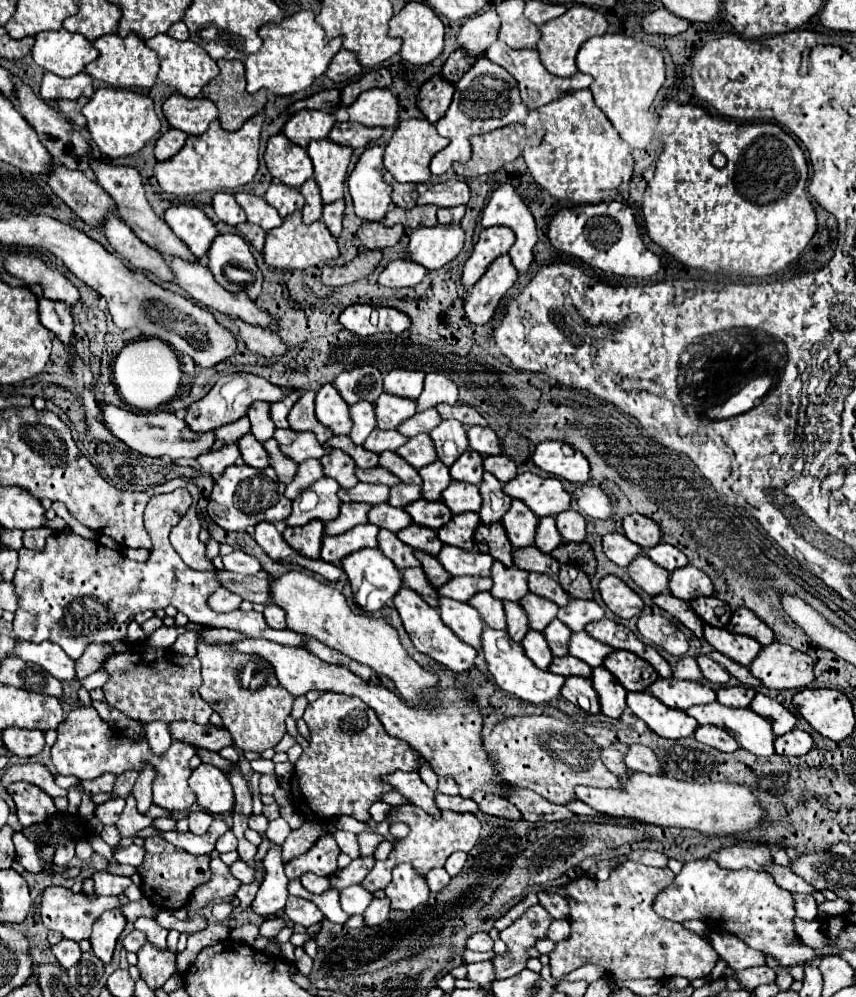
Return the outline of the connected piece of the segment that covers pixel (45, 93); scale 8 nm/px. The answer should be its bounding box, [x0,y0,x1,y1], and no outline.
[40,73,92,99]

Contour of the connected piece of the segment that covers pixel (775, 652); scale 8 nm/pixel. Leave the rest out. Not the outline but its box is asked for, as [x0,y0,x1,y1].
[748,641,814,689]

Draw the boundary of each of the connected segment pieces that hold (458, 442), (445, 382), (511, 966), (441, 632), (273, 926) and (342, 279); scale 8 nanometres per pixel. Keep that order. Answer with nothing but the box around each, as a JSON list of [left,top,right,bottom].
[[430,421,468,467],[416,373,458,411],[492,903,552,979],[394,587,476,673],[260,917,284,937],[322,249,382,287]]

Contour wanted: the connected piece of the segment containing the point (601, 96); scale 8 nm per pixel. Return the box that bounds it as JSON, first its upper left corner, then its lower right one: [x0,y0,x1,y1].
[576,33,664,149]

